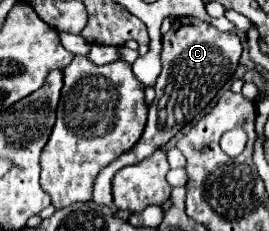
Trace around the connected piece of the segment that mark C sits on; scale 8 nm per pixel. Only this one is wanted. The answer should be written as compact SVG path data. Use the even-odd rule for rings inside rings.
M178 17L172 23L172 29L162 35L162 71L156 81L156 97L148 109L148 123L142 139L134 145L132 151L120 155L114 163L104 167L96 177L92 200L99 205L113 203L112 177L118 169L126 165L136 165L150 157L156 149L166 145L188 121L192 121L218 93L218 89L234 75L242 45L236 33L222 33L216 27L196 19L196 17Z

